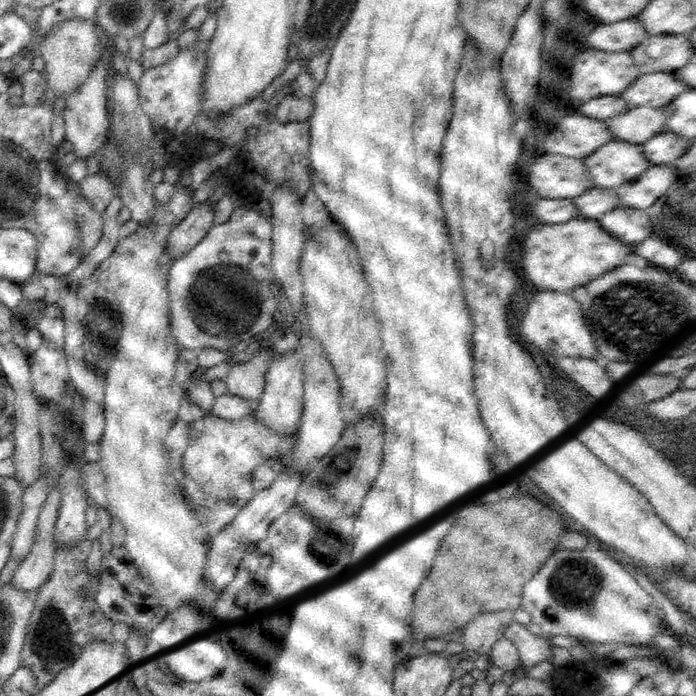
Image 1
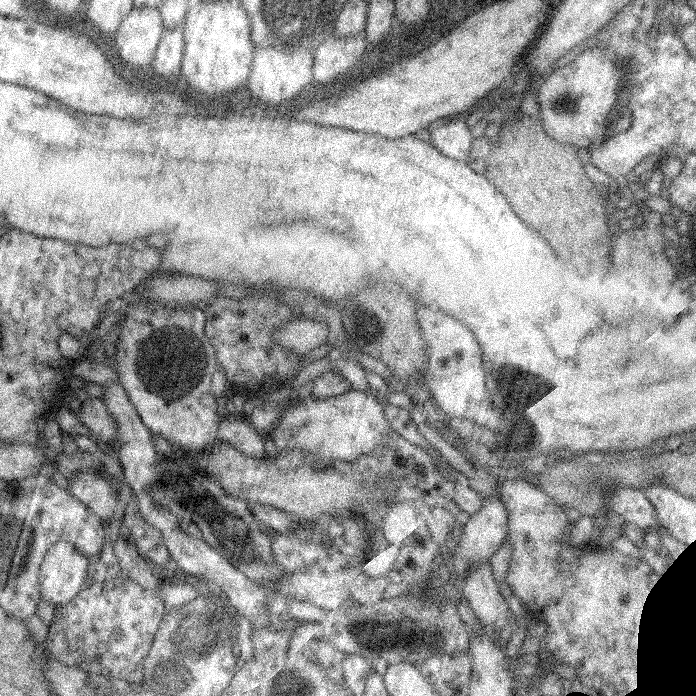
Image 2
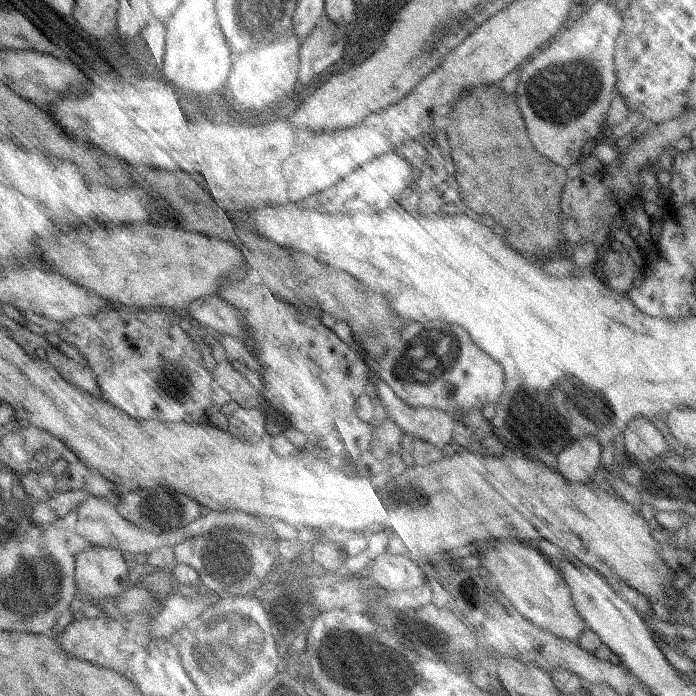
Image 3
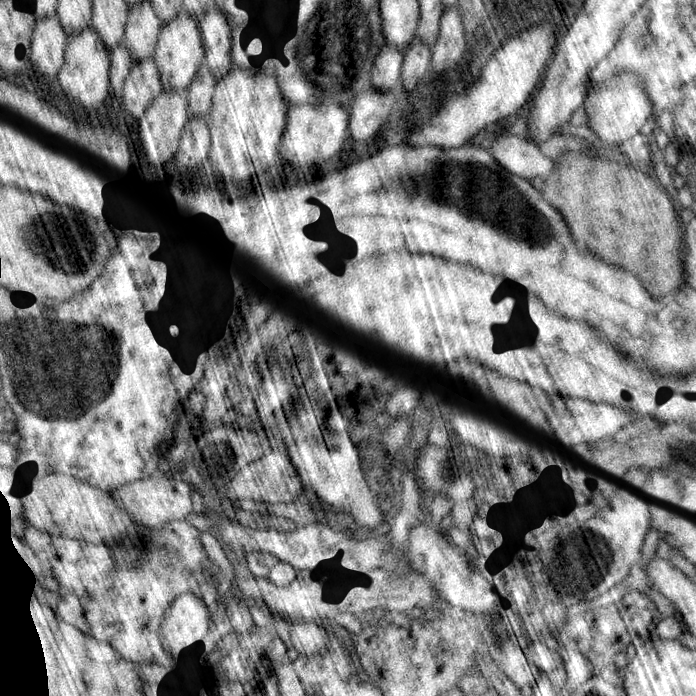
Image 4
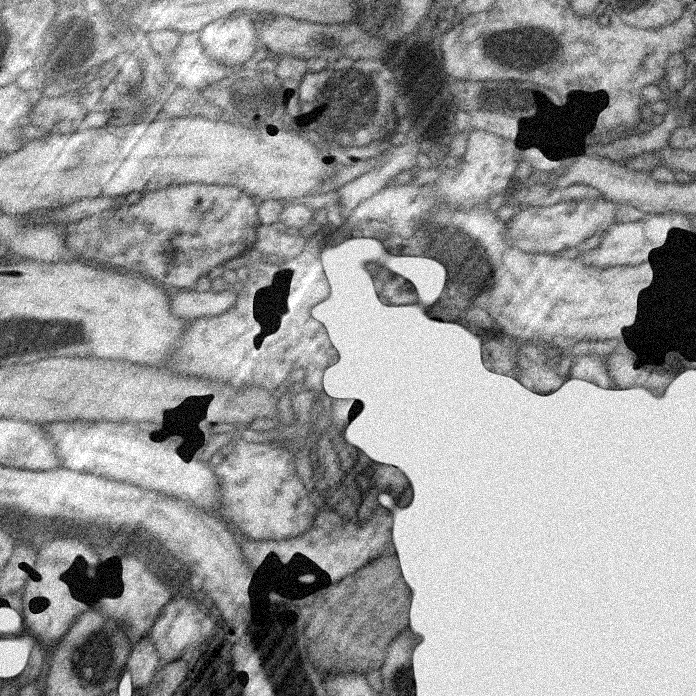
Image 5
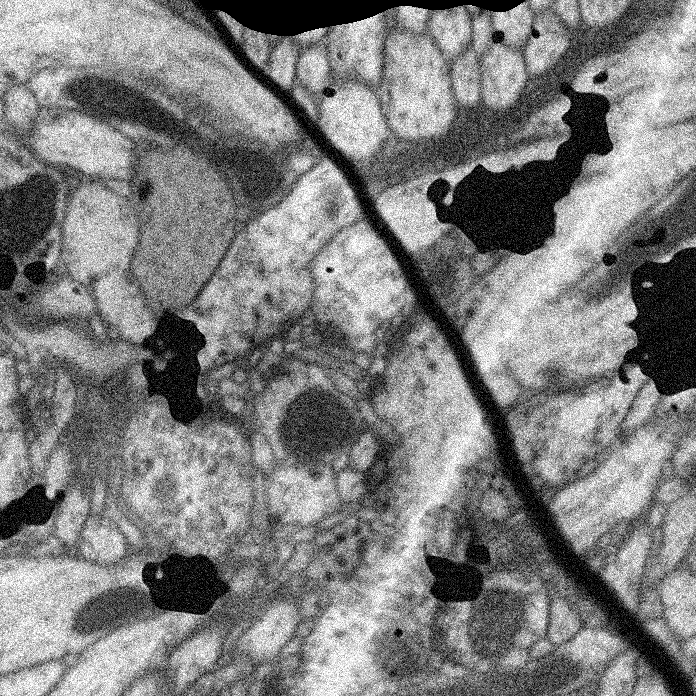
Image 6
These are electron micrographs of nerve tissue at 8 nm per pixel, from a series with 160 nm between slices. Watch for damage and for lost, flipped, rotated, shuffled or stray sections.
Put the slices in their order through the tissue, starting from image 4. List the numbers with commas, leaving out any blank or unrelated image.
4, 2, 1, 3, 5, 6

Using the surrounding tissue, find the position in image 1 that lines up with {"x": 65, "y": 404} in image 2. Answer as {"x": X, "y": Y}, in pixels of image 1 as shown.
{"x": 154, "y": 202}

